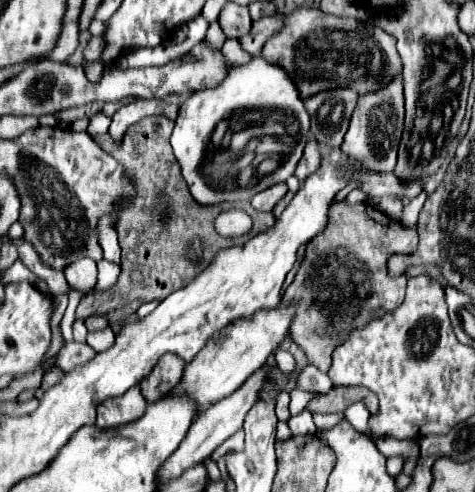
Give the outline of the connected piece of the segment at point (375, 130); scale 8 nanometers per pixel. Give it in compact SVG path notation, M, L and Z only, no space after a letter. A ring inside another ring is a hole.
M397 76L385 90L365 94L351 116L349 130L341 144L341 150L355 162L361 162L369 172L391 172L397 160L397 148L403 132L403 90L401 76Z

